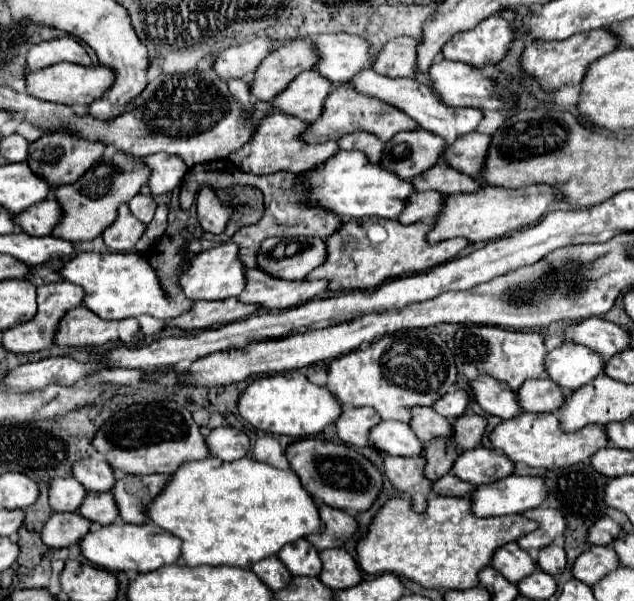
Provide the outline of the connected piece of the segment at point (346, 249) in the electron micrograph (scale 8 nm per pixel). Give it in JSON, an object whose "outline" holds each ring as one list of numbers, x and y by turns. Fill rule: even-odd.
{"outline":[[343,219,341,227,335,231,335,235,329,235,325,241,327,247,327,259,323,265,315,267,305,281,311,279,325,279,327,291,353,291,353,289,377,289,387,279,403,277,409,273,421,273,429,271,445,261,451,261,461,253,461,249,467,245,467,239,447,239,443,243,429,245,427,243,427,227,431,223,415,223,415,225,401,225,393,219],[371,223,381,223,387,229,387,241,383,243,371,243,367,239,367,227]]}

